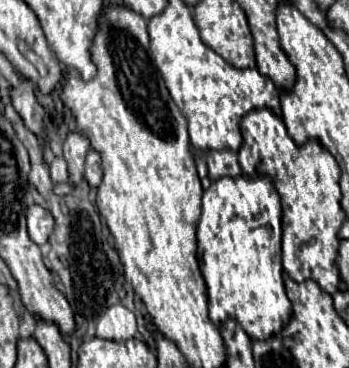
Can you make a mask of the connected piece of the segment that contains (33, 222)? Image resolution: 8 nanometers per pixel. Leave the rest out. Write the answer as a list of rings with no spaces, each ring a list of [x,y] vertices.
[[[32,205],[26,211],[26,219],[28,219],[28,235],[36,245],[44,245],[48,243],[48,237],[54,229],[54,219],[52,215],[42,209],[40,205]]]

